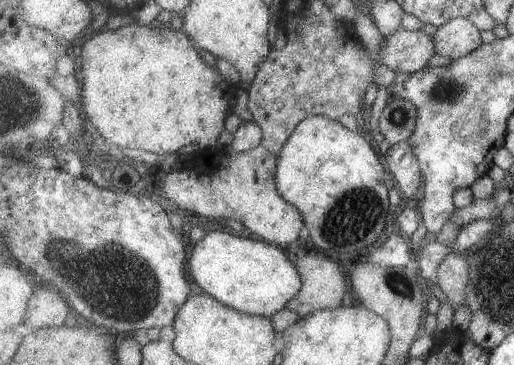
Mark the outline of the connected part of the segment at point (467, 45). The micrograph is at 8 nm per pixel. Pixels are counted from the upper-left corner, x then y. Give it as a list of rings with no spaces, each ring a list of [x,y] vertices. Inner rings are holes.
[[[468,18],[448,20],[433,37],[436,54],[452,61],[468,56],[482,46],[482,32]]]

